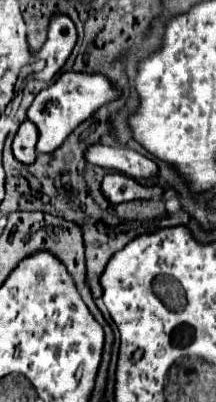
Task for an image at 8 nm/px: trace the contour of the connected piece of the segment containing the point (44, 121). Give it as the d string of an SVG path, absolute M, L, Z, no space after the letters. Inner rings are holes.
M74 70L64 72L52 86L40 90L26 114L28 120L38 128L38 152L54 152L56 148L60 148L66 136L102 106L102 98L98 96L106 96L106 102L116 98L116 90L112 88L110 80L102 74L82 74Z

